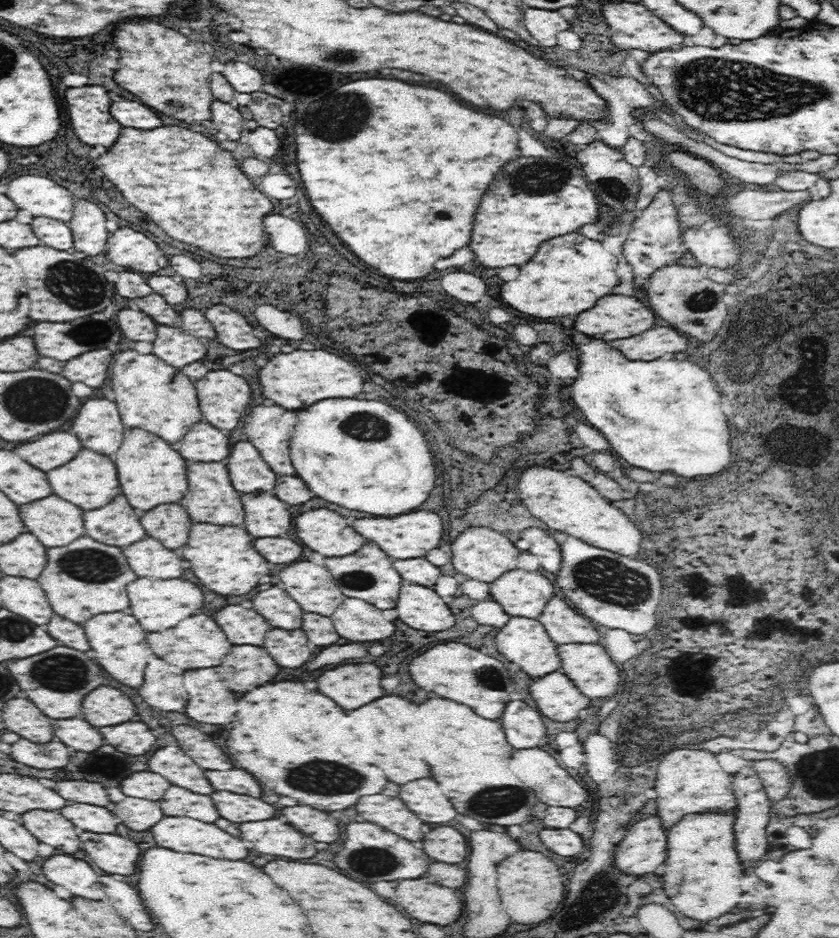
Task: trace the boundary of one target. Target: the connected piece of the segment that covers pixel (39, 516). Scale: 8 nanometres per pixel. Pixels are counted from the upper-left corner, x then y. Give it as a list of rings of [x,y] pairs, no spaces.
[[[50,494],[38,502],[22,504],[20,518],[26,530],[46,548],[68,546],[86,536],[84,510],[56,494]]]

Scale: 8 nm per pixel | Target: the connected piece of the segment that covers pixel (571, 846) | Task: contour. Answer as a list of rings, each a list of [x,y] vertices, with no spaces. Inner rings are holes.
[[[544,828],[540,832],[540,840],[546,848],[556,852],[558,856],[586,856],[588,854],[588,844],[580,834],[570,832],[568,828]]]

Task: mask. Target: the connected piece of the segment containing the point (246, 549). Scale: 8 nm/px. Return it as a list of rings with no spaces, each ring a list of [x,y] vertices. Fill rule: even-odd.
[[[198,522],[190,530],[190,538],[184,544],[182,558],[192,568],[194,576],[212,592],[222,596],[242,596],[260,584],[262,576],[270,574],[270,564],[252,548],[252,536],[238,526],[216,526]]]

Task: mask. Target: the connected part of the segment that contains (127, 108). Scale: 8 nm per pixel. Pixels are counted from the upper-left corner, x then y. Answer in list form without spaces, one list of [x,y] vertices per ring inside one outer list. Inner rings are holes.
[[[122,100],[122,102],[114,102],[110,108],[112,116],[126,128],[140,128],[140,130],[152,130],[162,126],[160,118],[156,112],[152,112],[148,106],[138,104],[138,102],[130,102],[130,100]]]

